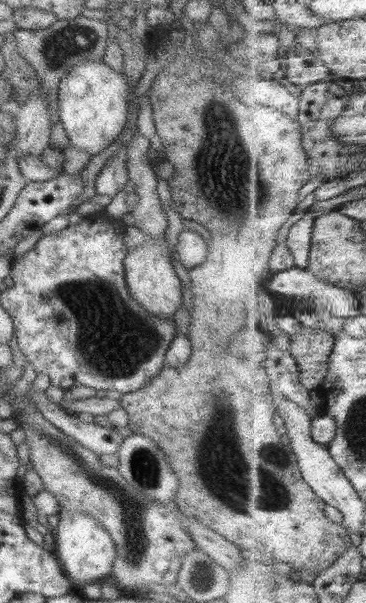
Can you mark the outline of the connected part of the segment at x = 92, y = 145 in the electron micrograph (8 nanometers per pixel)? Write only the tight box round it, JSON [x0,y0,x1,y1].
[58,60,128,155]

